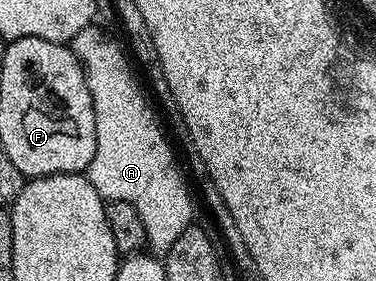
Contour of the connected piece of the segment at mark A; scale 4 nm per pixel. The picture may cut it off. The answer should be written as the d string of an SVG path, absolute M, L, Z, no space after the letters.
M91 24L76 33L72 49L86 73L96 116L96 156L92 156L88 171L90 183L106 202L132 204L140 212L140 220L144 220L149 249L165 252L185 230L191 229L194 218L194 202L178 171L174 150L130 67L124 46L122 51L116 39L109 38L98 24Z

